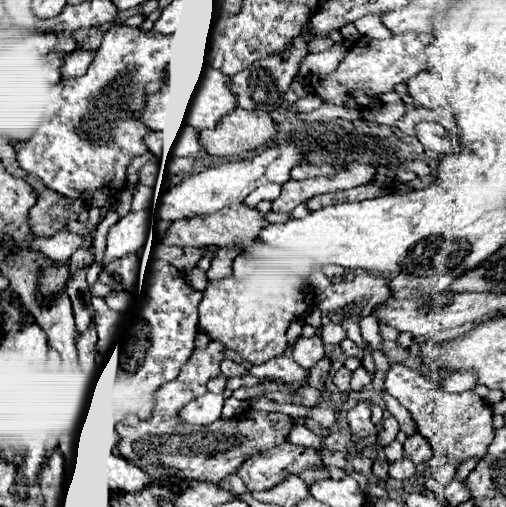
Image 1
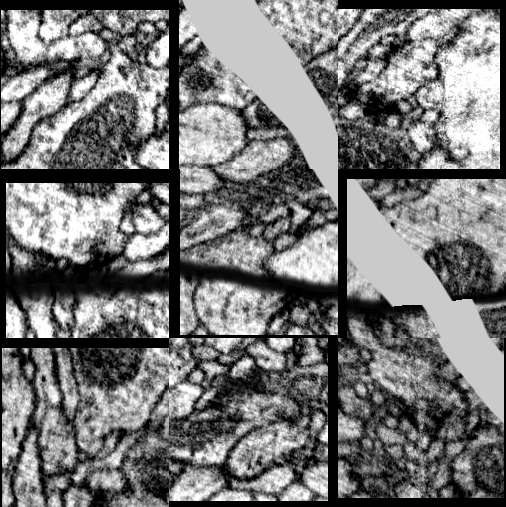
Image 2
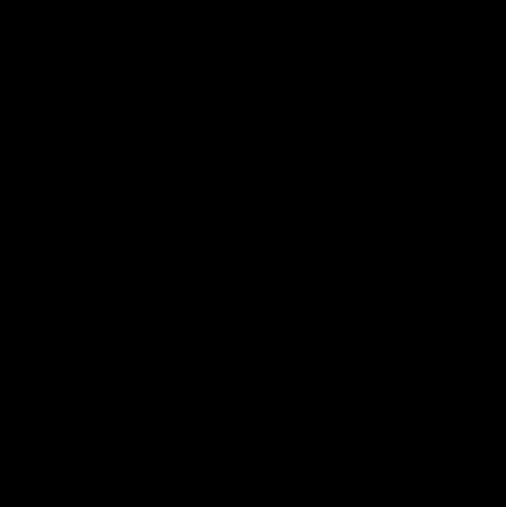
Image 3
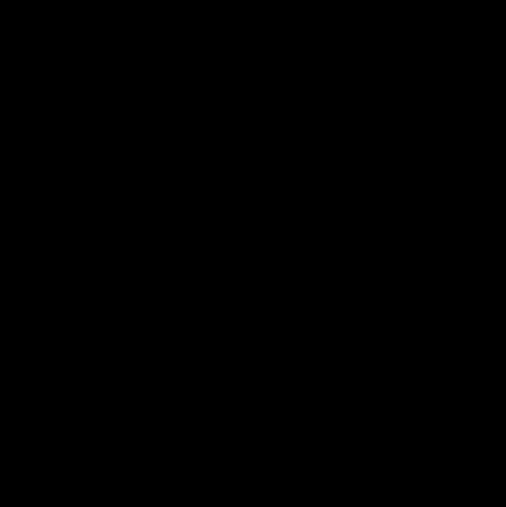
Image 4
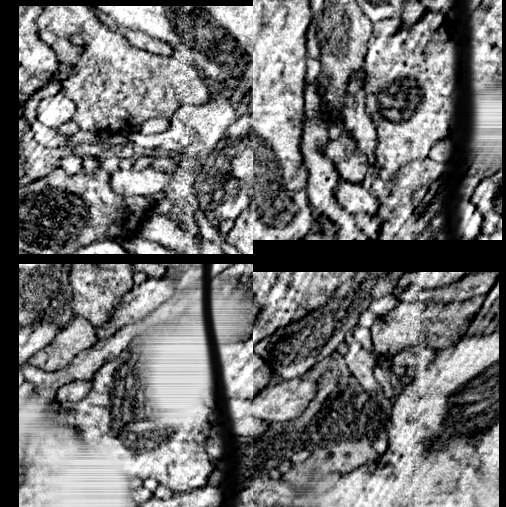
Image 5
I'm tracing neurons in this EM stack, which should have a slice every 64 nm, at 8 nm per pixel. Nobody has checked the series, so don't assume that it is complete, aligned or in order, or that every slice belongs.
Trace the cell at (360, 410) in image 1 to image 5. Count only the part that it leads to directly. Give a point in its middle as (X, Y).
(153, 182)

